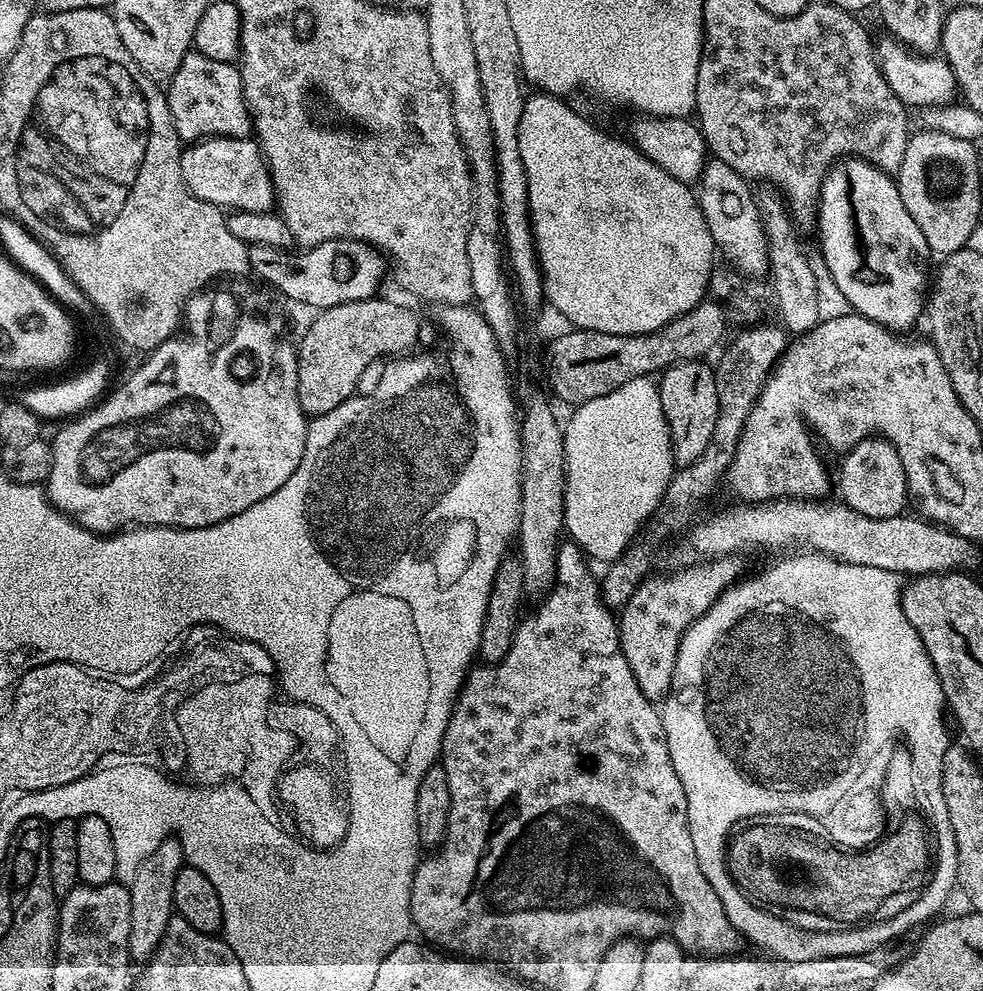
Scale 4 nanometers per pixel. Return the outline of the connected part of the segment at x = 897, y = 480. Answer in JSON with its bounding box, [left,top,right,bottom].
[840,438,909,518]

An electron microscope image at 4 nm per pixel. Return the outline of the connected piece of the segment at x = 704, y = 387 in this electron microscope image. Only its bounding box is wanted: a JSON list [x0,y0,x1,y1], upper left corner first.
[658,360,720,466]

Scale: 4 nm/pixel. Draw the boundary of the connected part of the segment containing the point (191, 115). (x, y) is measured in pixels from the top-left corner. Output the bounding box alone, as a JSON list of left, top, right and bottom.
[166,50,253,142]

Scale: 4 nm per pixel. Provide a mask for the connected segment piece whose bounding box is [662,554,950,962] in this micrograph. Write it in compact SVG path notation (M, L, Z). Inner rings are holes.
M792 554L789 560L780 560L769 568L761 570L757 576L745 575L743 579L732 585L712 603L704 616L695 620L686 630L680 643L678 658L672 675L673 691L662 701L662 715L666 742L670 746L670 758L674 762L674 770L678 770L678 778L682 778L682 790L686 790L688 803L688 829L690 838L694 838L694 854L698 858L698 866L702 874L710 882L710 886L718 894L722 906L728 915L728 921L736 927L737 933L744 936L752 944L761 948L761 953L778 960L800 962L803 959L822 959L824 956L850 955L852 944L846 938L854 938L851 930L831 932L828 936L808 936L808 928L804 932L796 932L798 926L788 928L790 921L780 924L780 920L772 920L772 916L764 916L764 912L756 912L756 908L748 908L736 892L732 892L732 884L724 880L724 868L720 868L720 836L724 836L724 828L736 820L736 816L744 816L744 812L768 812L768 808L804 808L804 812L812 812L812 816L820 816L820 820L828 820L832 824L832 839L837 845L851 846L860 850L871 846L885 835L884 808L880 805L880 787L885 783L885 776L878 776L878 754L884 750L884 734L886 738L894 738L895 728L902 730L902 737L908 740L907 747L912 753L912 760L936 760L945 757L950 745L948 732L944 729L946 705L944 691L940 685L938 674L922 646L922 638L910 626L904 617L900 605L902 580L895 572L880 570L878 566L856 566L833 560L831 556L819 554ZM896 704L904 704L904 712L912 708L912 728L908 724L900 724L896 720Z

